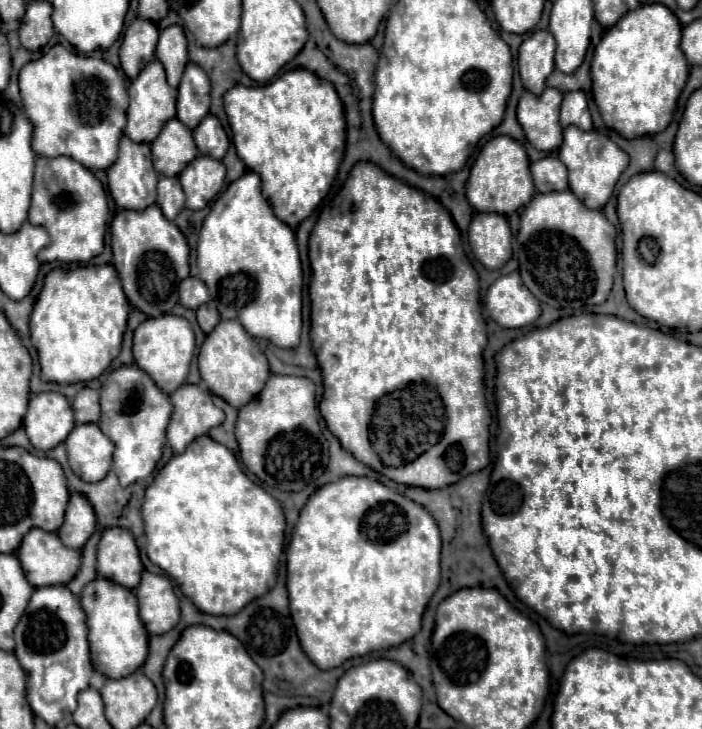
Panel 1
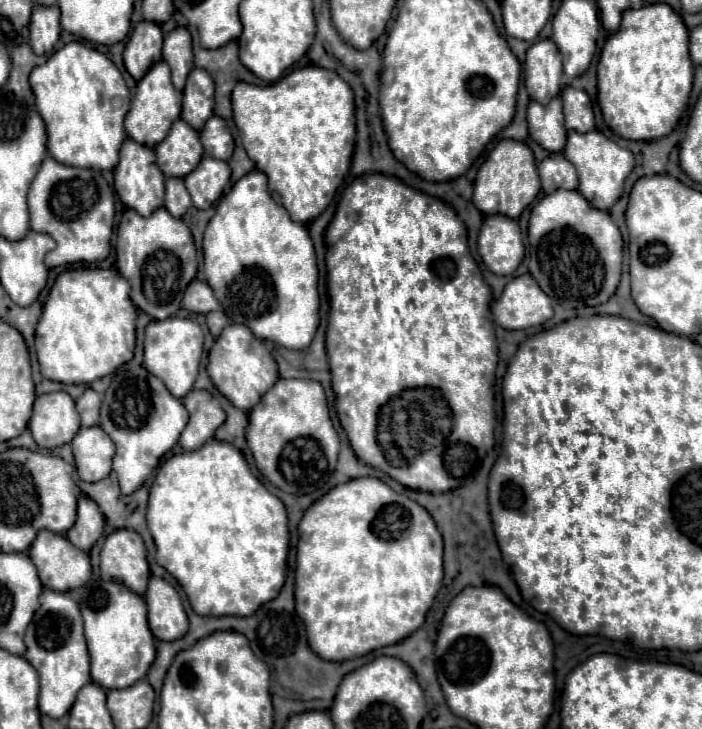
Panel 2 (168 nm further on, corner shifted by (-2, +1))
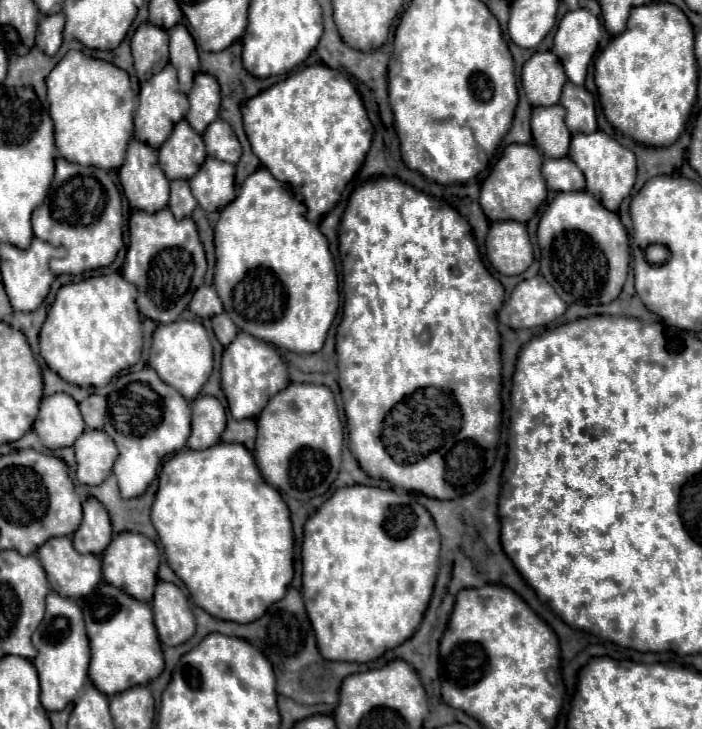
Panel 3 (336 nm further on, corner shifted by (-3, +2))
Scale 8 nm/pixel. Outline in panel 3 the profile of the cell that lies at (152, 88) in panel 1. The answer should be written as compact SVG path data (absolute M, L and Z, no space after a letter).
M166 65L160 73L156 73L154 77L150 77L150 81L146 81L140 89L140 99L138 99L138 109L134 115L134 137L154 149L158 149L162 145L162 141L166 141L166 137L170 135L170 129L184 119L186 109L188 109L188 99L176 91L178 89L178 81L176 81L176 73L172 65Z

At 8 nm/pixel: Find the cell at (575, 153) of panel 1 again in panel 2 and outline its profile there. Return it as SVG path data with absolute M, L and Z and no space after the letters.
M571 130L567 134L567 146L563 150L565 158L575 164L579 174L579 192L599 210L611 210L611 206L623 196L625 178L631 174L635 160L631 150L617 146L613 140L603 136L597 130L591 130L589 134L577 134Z

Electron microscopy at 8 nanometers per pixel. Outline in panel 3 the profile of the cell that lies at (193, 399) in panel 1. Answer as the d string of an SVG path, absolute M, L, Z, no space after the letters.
M198 395L190 403L190 407L192 407L192 433L188 437L188 447L190 449L206 449L210 445L216 445L220 441L220 433L226 427L226 413L224 413L222 403L212 395Z

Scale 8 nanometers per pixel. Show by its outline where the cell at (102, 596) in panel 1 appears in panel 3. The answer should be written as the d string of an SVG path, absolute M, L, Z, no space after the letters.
M102 581L88 597L84 597L82 611L92 647L90 679L98 691L110 697L130 685L146 685L162 673L164 657L148 603Z

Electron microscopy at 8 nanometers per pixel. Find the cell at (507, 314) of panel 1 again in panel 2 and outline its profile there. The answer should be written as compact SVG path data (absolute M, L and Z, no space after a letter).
M531 274L511 280L501 298L491 306L497 326L507 330L523 330L539 326L553 316L551 298L537 286Z

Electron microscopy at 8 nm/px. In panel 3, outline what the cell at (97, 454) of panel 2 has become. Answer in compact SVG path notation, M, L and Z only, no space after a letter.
M86 429L76 439L74 451L76 451L76 463L78 463L76 477L84 485L100 485L108 477L108 473L112 471L112 465L114 465L114 461L118 457L118 449L116 449L112 437L106 435L104 431L100 431L100 429Z

